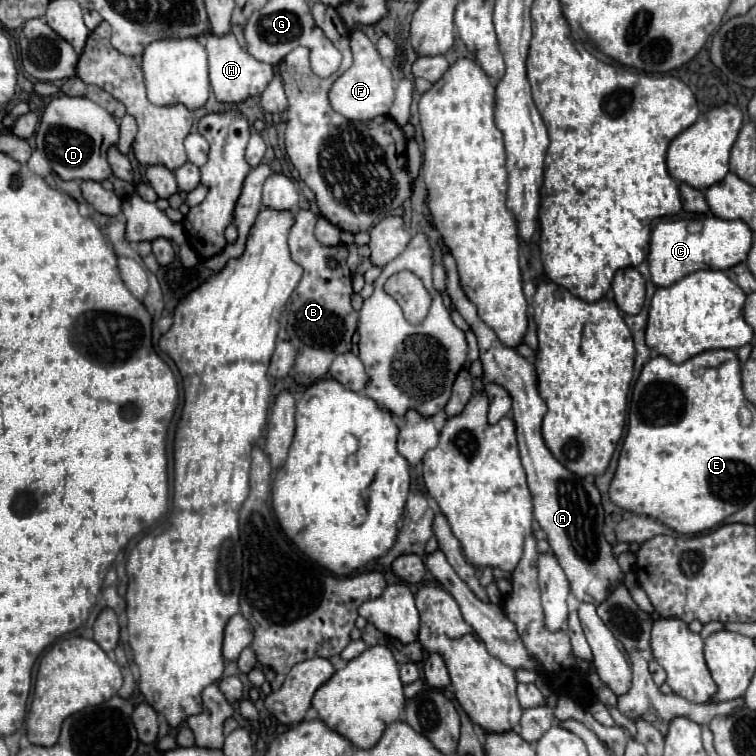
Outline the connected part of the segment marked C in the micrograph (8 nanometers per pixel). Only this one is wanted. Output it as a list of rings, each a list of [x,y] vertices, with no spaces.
[[[715,215],[698,220],[663,219],[651,231],[649,271],[657,287],[669,287],[681,277],[699,269],[729,269],[747,259],[753,243],[753,233],[743,221],[725,221]]]

